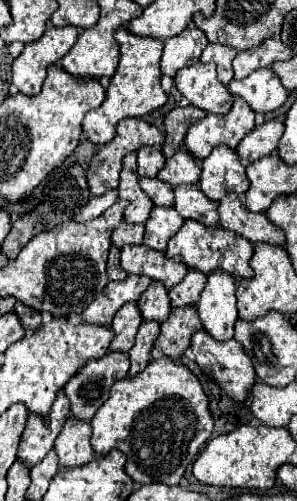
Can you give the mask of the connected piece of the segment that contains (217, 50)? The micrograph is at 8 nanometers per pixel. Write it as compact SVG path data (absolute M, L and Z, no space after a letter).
M210 43L204 51L200 61L202 63L210 63L214 61L218 65L218 79L228 85L234 79L234 71L232 71L232 61L238 55L236 49L230 49L228 45L220 45L220 43Z

